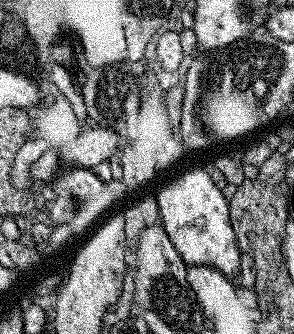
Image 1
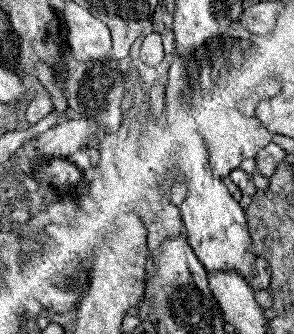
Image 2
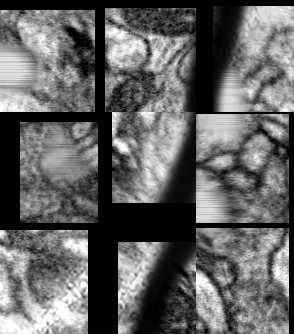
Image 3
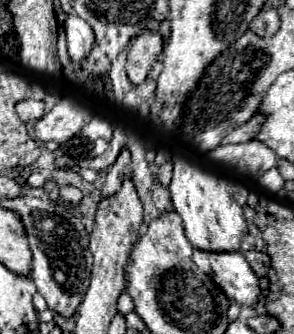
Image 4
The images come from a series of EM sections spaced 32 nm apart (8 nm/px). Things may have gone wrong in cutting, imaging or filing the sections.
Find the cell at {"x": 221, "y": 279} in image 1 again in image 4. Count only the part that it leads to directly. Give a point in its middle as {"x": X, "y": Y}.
{"x": 228, "y": 267}

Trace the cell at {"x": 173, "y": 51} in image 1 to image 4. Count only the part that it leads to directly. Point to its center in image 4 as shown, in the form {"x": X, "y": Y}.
{"x": 144, "y": 51}

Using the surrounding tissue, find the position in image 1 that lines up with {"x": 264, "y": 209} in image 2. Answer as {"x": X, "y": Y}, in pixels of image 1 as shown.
{"x": 249, "y": 199}

